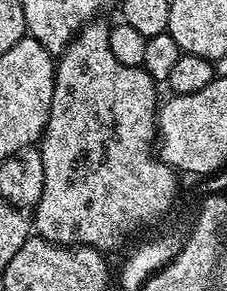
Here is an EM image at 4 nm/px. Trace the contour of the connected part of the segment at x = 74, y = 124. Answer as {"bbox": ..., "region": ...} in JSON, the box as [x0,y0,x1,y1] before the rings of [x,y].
{"bbox":[32,19,179,255],"region":[[[95,19],[82,26],[74,35],[70,46],[57,58],[54,71],[54,90],[52,91],[52,107],[48,115],[46,132],[40,138],[40,148],[44,159],[44,191],[40,195],[38,204],[32,213],[32,225],[37,236],[46,241],[53,241],[55,245],[87,245],[89,249],[97,249],[103,255],[111,255],[117,249],[122,249],[130,241],[133,233],[154,225],[174,205],[178,197],[179,174],[170,165],[163,163],[156,156],[156,138],[158,137],[158,110],[160,108],[159,86],[149,77],[145,69],[124,67],[119,63],[116,55],[112,55],[110,42],[110,25]]]}

